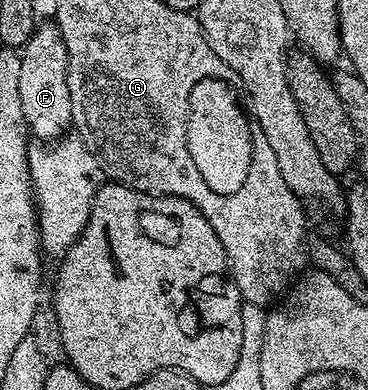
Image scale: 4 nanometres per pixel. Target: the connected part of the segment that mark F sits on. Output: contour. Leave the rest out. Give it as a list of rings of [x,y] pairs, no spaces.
[[[48,21],[37,26],[30,41],[20,51],[22,69],[18,76],[18,93],[22,97],[22,113],[28,123],[29,132],[40,141],[56,141],[65,134],[64,130],[72,127],[72,102],[70,101],[70,85],[68,84],[68,54],[66,41],[62,41],[62,33],[55,22]]]

